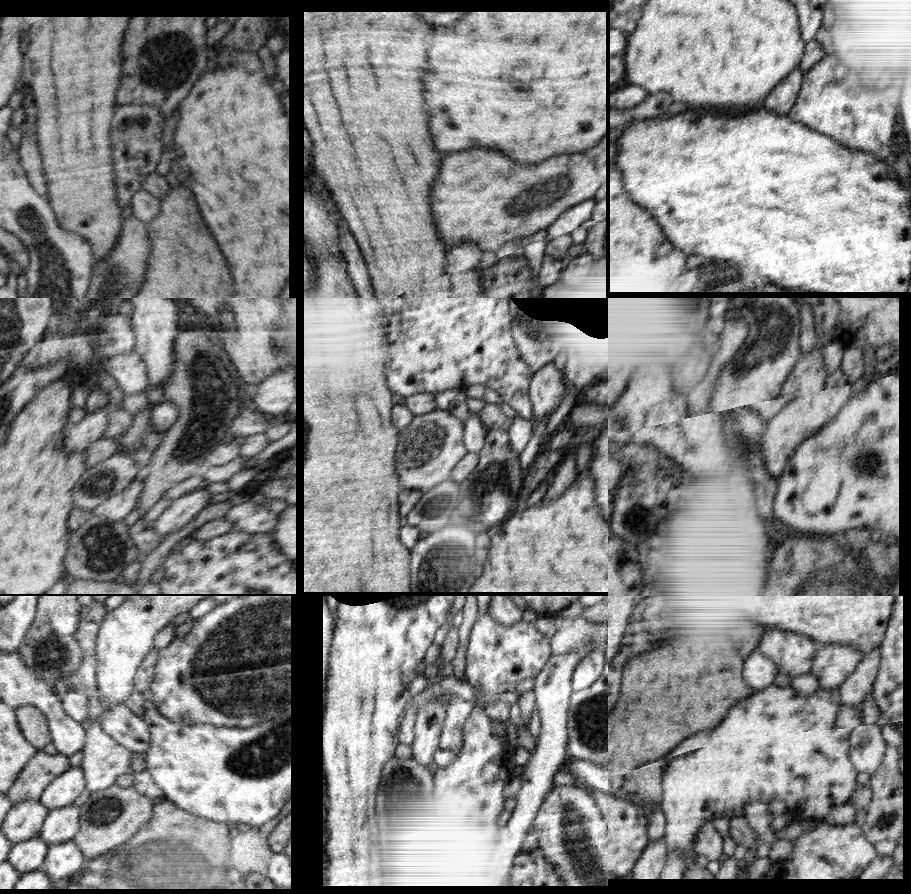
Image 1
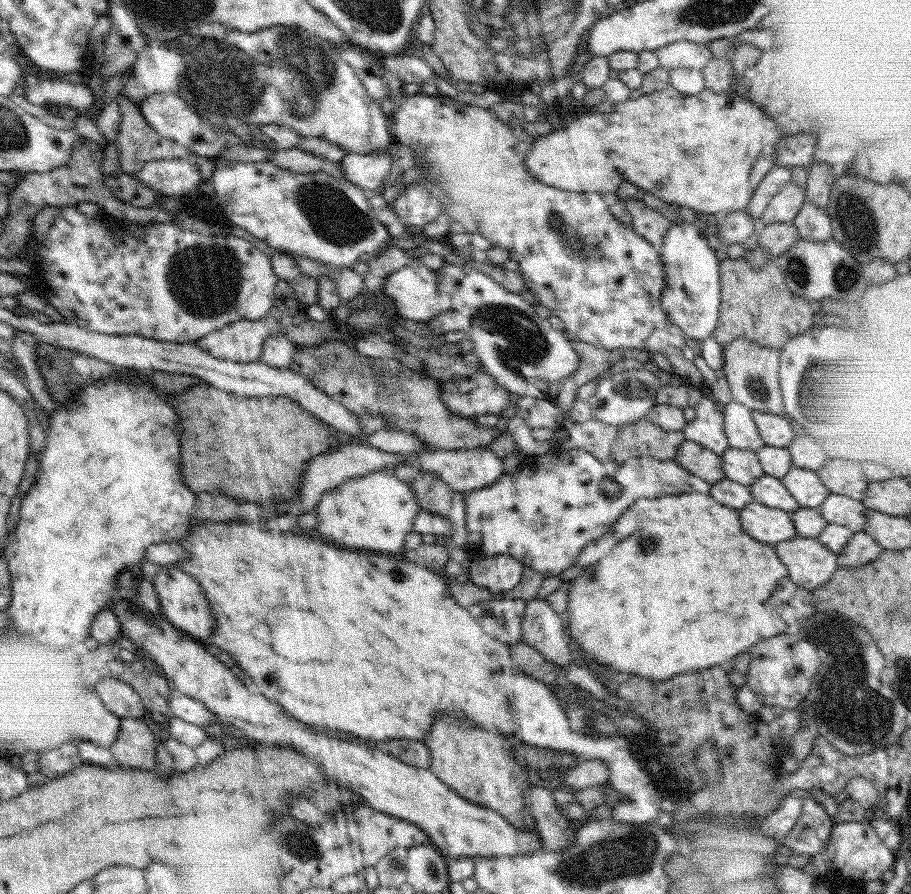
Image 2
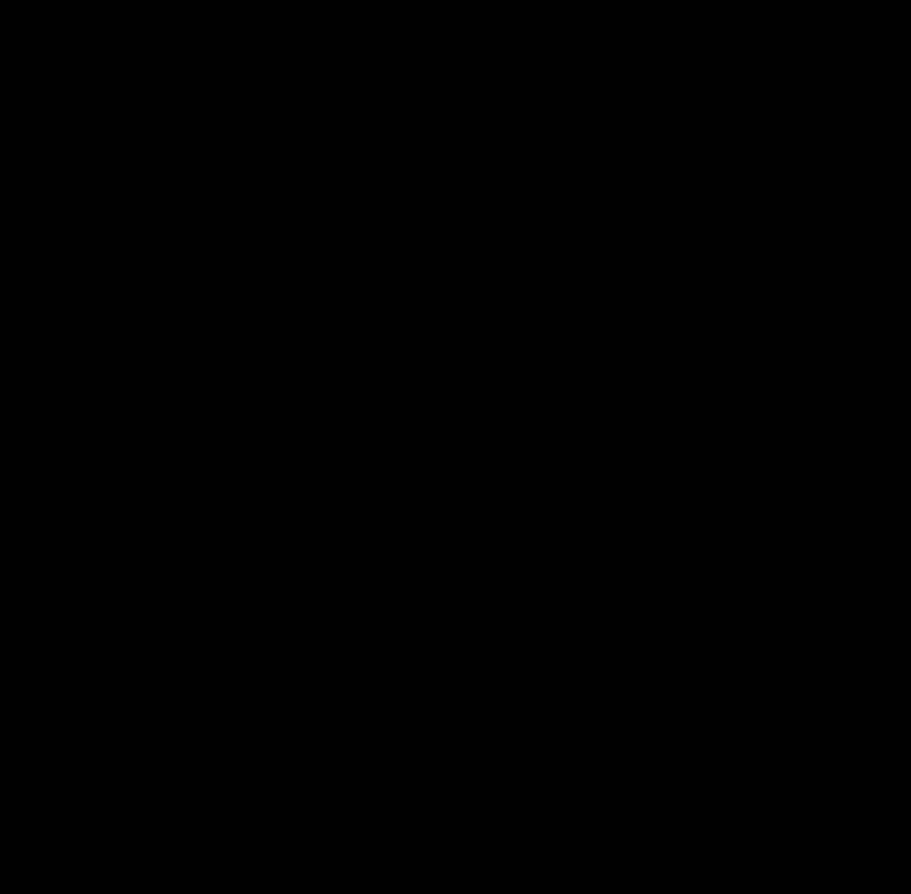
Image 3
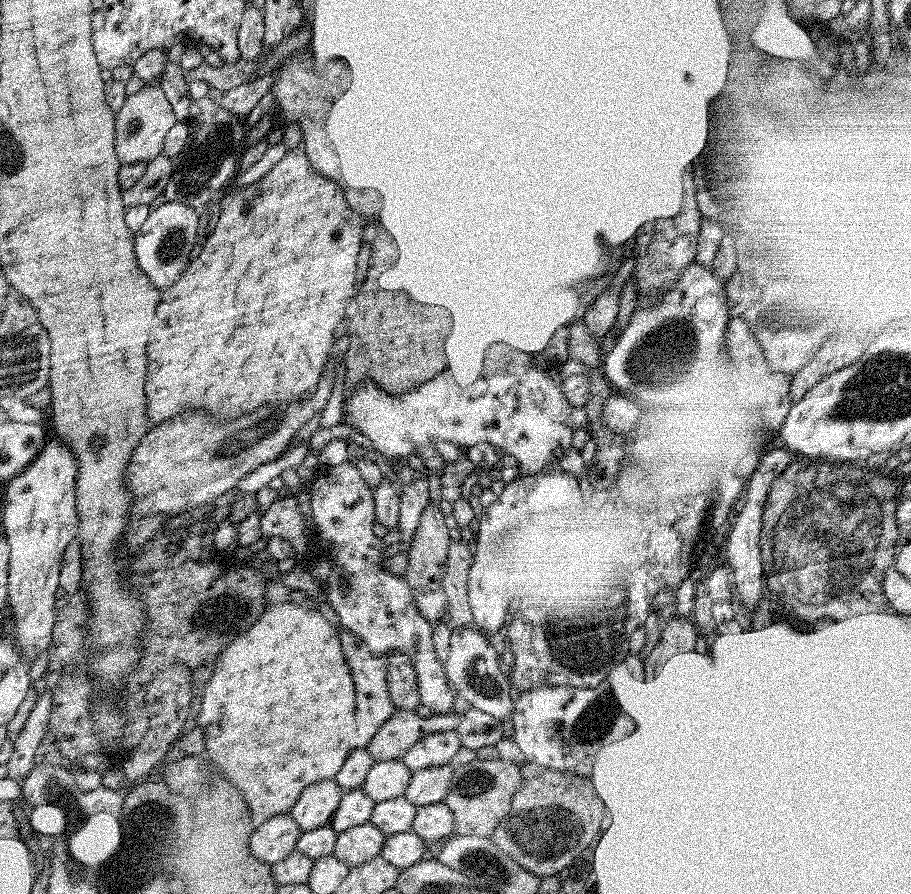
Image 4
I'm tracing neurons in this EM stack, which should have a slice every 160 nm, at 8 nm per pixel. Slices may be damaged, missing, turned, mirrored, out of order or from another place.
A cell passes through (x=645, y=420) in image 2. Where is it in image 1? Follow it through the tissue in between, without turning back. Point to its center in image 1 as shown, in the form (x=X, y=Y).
(x=33, y=722)

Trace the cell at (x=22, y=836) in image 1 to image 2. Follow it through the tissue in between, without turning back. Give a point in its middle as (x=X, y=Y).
(x=741, y=465)

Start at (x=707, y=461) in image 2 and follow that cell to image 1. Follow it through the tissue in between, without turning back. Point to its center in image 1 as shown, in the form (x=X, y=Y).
(x=45, y=767)

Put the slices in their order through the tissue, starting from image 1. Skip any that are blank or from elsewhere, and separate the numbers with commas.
1, 4, 2

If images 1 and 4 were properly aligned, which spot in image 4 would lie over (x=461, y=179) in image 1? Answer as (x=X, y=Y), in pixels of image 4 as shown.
(x=184, y=430)

